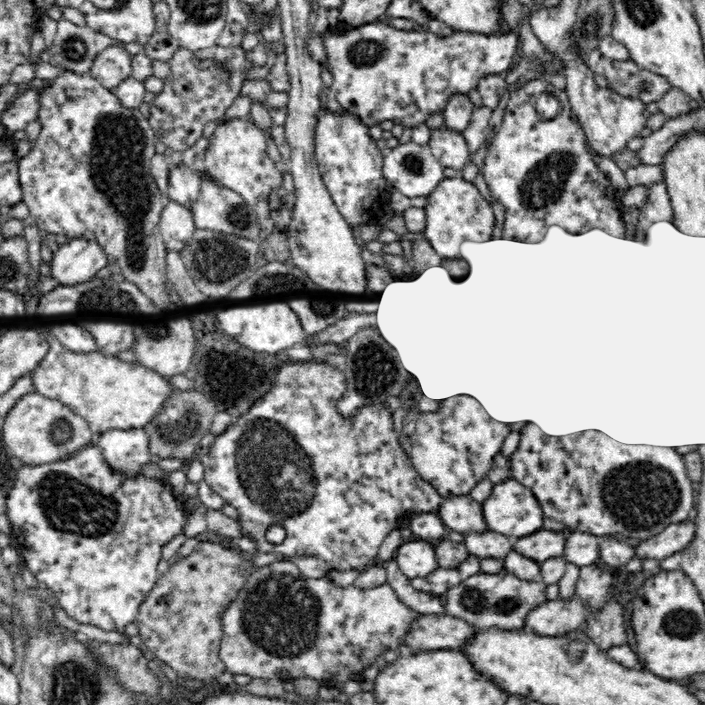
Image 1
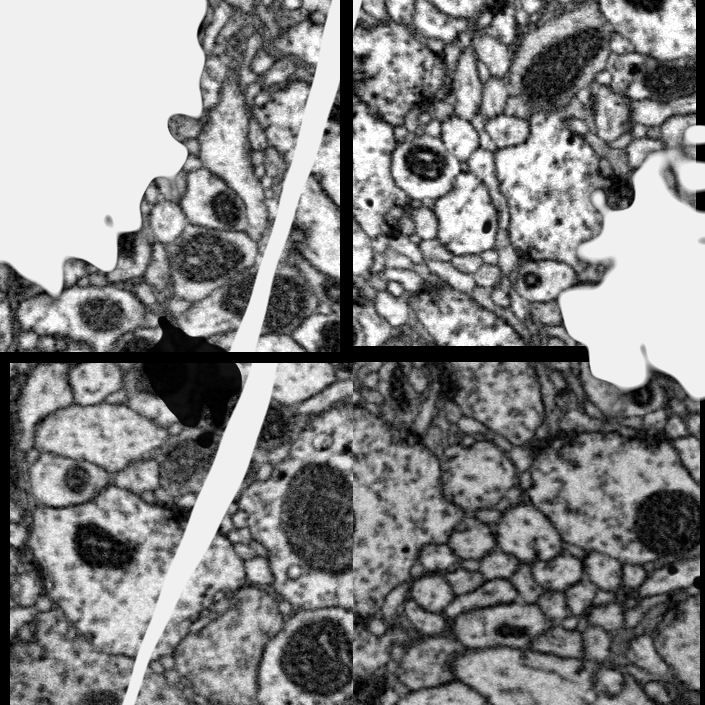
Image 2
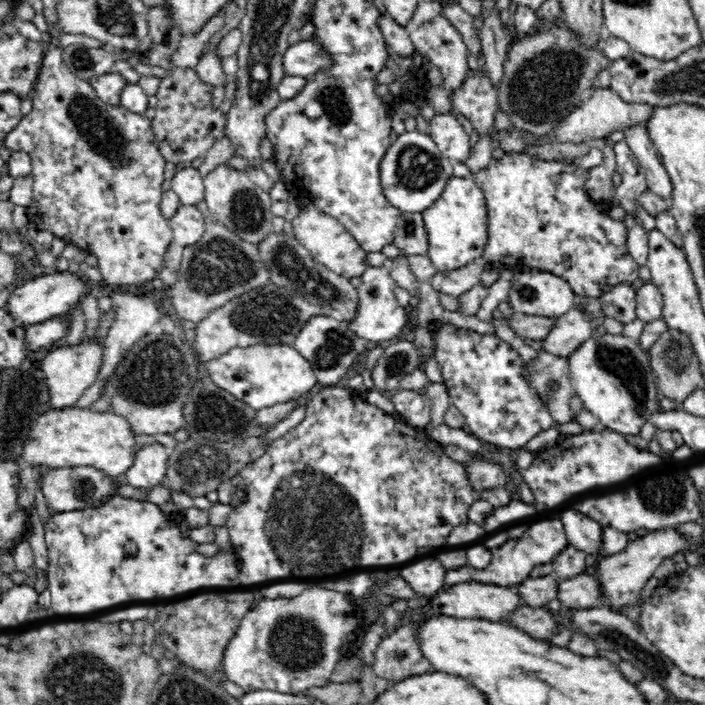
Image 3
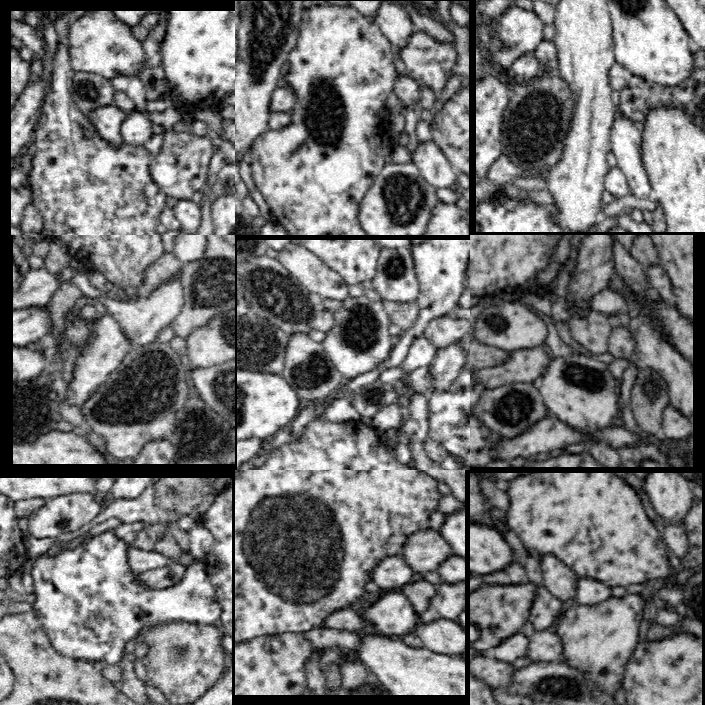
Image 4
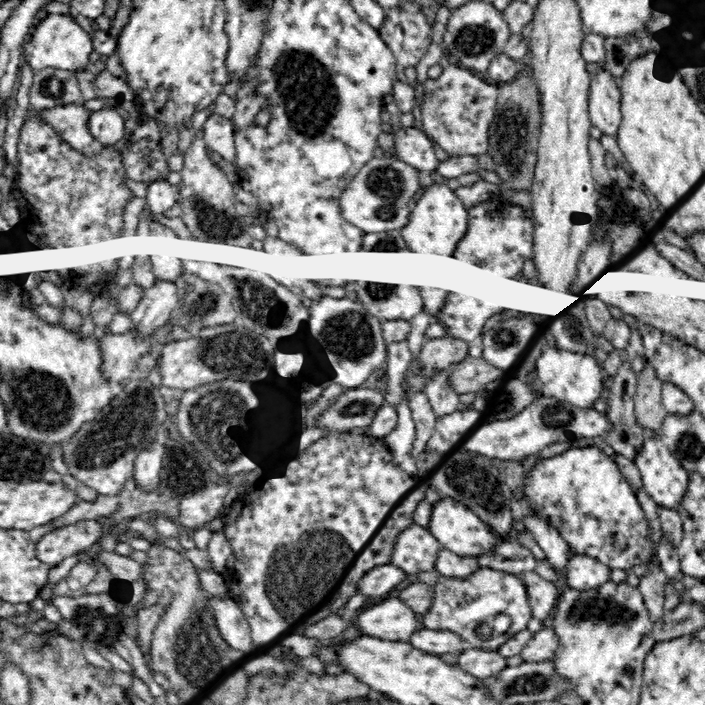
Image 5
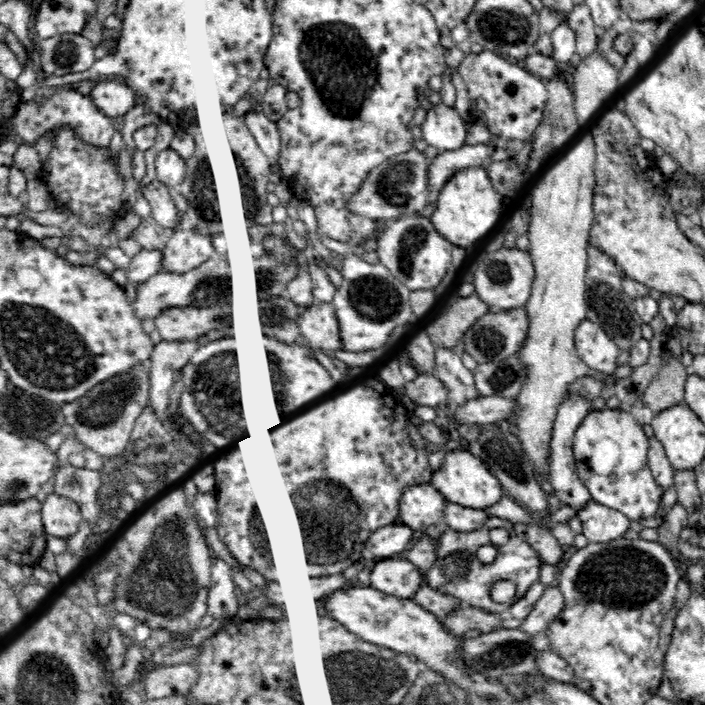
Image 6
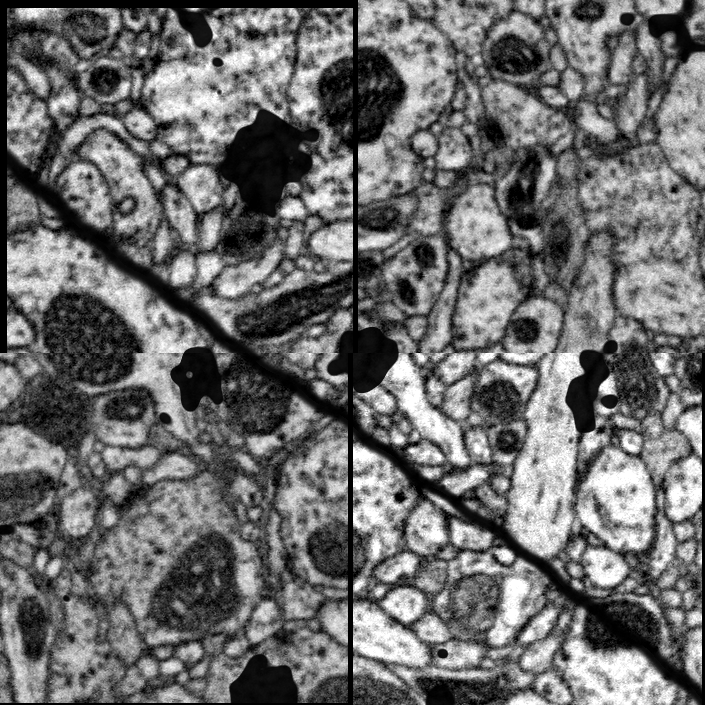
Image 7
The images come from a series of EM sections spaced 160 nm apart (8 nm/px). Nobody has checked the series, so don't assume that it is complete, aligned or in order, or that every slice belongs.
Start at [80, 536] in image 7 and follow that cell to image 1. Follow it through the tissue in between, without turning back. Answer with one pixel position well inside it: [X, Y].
[38, 430]

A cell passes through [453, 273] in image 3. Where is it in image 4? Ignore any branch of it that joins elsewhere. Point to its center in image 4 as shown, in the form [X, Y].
[444, 330]

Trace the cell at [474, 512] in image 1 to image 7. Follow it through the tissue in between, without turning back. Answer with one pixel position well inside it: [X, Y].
[428, 530]

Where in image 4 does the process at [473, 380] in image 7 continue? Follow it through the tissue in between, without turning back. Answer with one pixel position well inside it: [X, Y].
[471, 355]

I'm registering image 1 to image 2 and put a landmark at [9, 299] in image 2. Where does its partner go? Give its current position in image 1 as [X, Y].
[20, 302]

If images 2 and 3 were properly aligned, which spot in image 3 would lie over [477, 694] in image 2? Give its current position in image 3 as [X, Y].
[477, 674]

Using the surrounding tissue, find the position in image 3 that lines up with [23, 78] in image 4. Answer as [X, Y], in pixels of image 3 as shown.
[16, 45]

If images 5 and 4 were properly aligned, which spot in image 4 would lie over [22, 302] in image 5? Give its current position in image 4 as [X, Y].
[42, 267]

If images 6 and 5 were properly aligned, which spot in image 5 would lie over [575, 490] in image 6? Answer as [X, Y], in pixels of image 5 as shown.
[553, 528]

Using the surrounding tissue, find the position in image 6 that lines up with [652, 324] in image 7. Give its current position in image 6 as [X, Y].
[625, 274]

